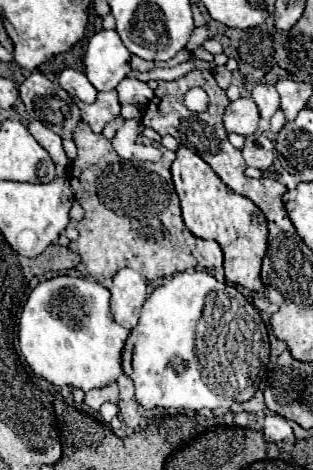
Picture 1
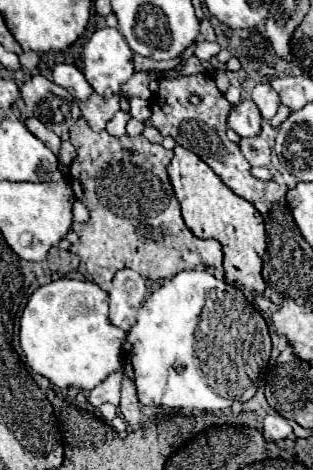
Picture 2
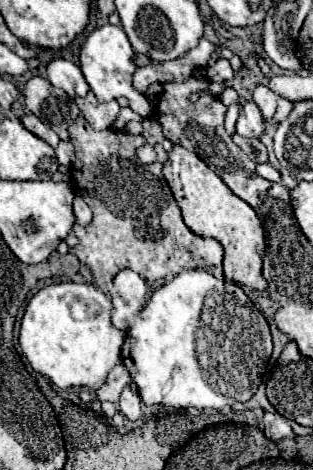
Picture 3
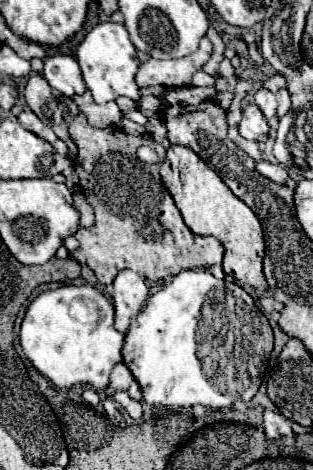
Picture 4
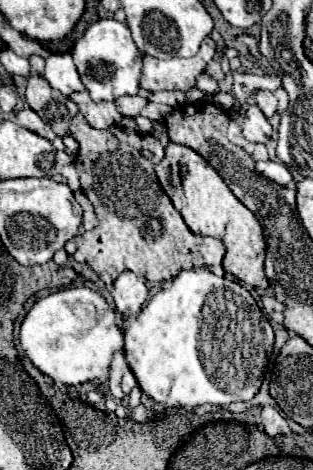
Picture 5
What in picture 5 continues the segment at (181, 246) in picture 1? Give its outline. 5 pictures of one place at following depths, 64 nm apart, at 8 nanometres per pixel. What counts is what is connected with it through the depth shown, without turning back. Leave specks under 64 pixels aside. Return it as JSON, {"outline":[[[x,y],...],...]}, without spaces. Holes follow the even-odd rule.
{"outline":[[[80,112],[70,122],[70,134],[80,142],[76,170],[82,190],[98,216],[98,226],[94,230],[74,238],[78,244],[74,258],[78,262],[86,262],[88,266],[124,264],[124,270],[132,270],[156,282],[172,280],[180,270],[198,266],[209,266],[212,273],[224,276],[222,265],[214,265],[222,262],[226,252],[222,240],[192,234],[156,182],[154,158],[164,156],[164,146],[158,138],[138,132],[128,134],[120,126],[98,130],[92,128]],[[144,150],[152,156],[144,156]]]}

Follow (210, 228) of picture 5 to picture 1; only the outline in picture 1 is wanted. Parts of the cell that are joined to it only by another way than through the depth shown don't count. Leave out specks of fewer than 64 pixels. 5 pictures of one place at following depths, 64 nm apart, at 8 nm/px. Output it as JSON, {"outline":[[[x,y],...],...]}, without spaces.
{"outline":[[[178,146],[178,150],[176,150],[176,160],[172,162],[172,180],[174,180],[174,188],[178,192],[178,198],[180,198],[180,207],[186,228],[198,238],[210,238],[220,244],[220,248],[224,252],[223,266],[226,282],[238,284],[238,286],[248,288],[252,292],[264,292],[264,284],[260,280],[260,264],[266,254],[268,228],[266,228],[266,218],[260,212],[260,208],[252,200],[242,198],[240,194],[232,192],[198,154],[190,152],[184,146]]]}

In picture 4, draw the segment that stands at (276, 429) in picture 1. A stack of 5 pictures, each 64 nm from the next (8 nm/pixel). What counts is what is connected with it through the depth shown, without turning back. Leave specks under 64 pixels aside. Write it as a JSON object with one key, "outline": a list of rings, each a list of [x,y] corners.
{"outline":[[[264,410],[264,432],[270,440],[294,434],[290,428],[290,420],[286,420],[282,414],[272,410]]]}

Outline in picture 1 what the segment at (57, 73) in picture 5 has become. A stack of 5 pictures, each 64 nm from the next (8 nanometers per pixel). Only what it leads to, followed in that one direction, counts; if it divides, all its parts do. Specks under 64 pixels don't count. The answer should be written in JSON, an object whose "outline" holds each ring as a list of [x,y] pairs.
{"outline":[[[64,68],[60,74],[58,74],[58,82],[60,86],[72,96],[72,98],[78,98],[86,104],[94,102],[96,100],[96,88],[88,82],[86,74],[74,70],[74,68]]]}

